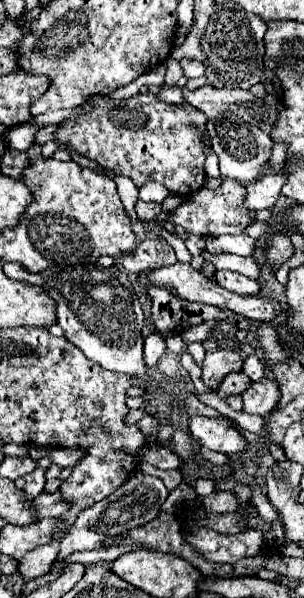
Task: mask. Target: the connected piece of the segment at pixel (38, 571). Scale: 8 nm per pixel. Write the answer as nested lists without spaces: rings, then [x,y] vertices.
[[[56,540],[56,544],[48,544],[48,548],[36,548],[28,552],[28,556],[24,556],[24,560],[20,562],[20,574],[24,576],[26,582],[50,572],[48,564],[52,564],[52,556],[56,556],[58,546],[60,540]]]

